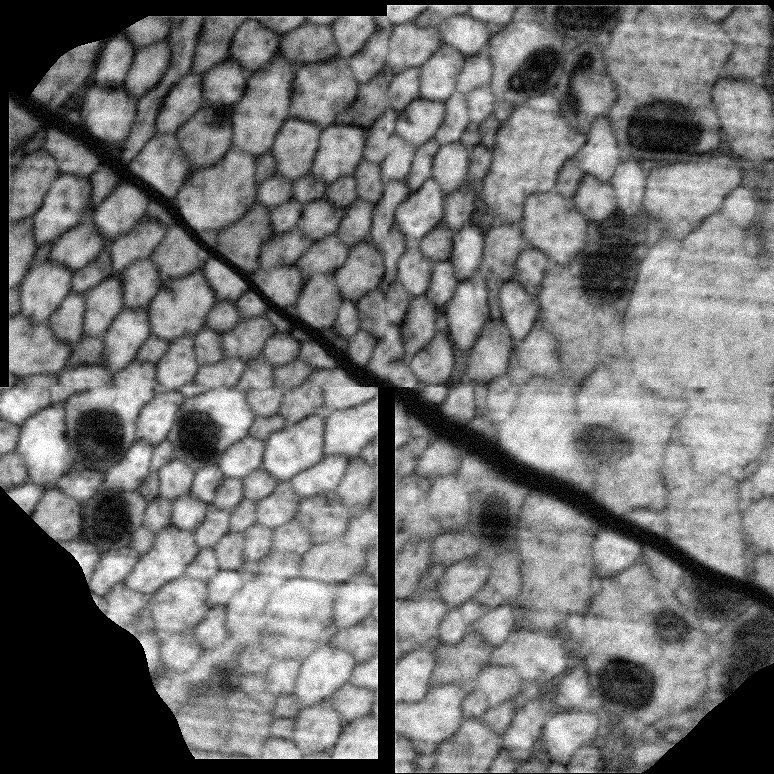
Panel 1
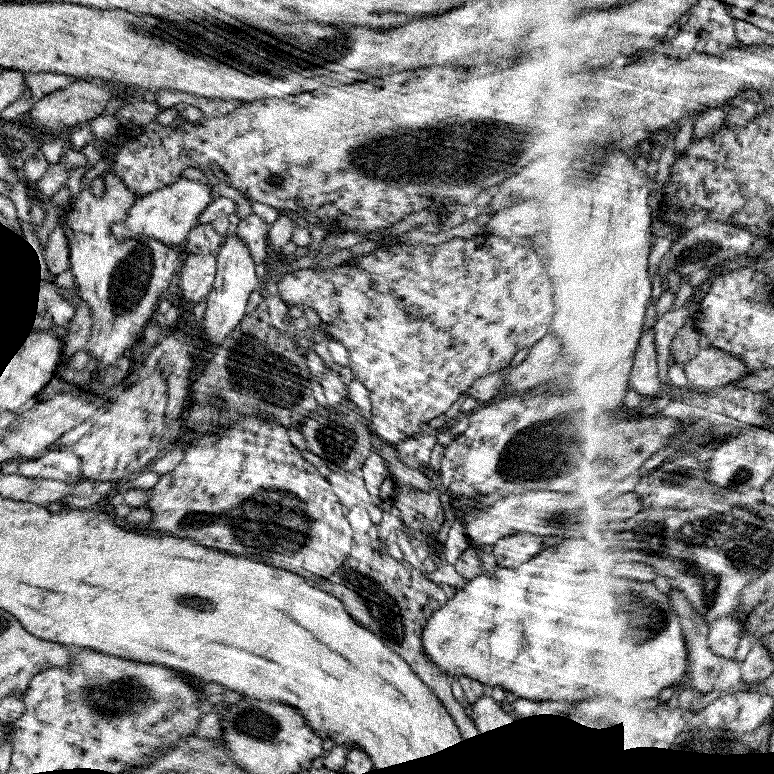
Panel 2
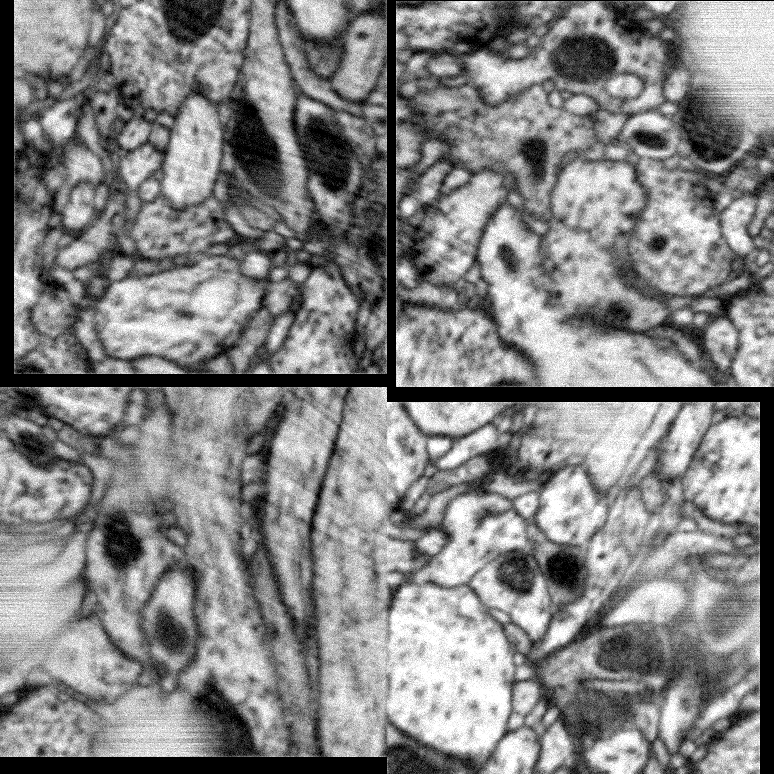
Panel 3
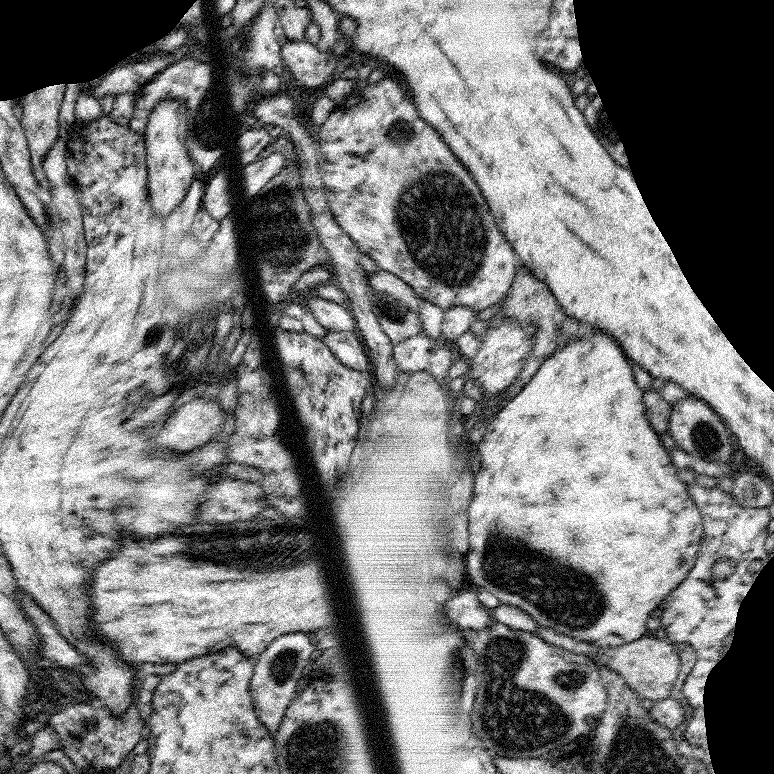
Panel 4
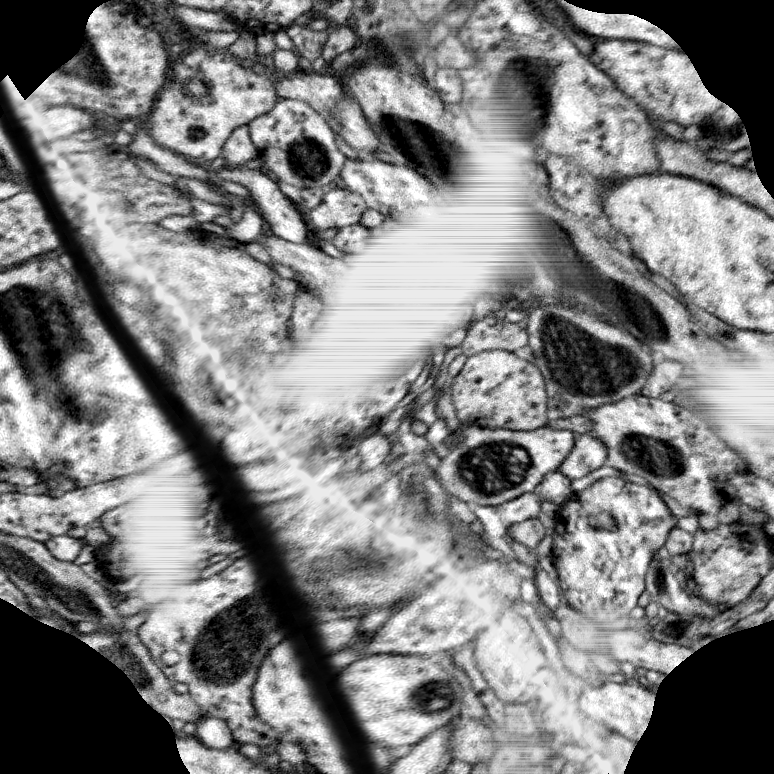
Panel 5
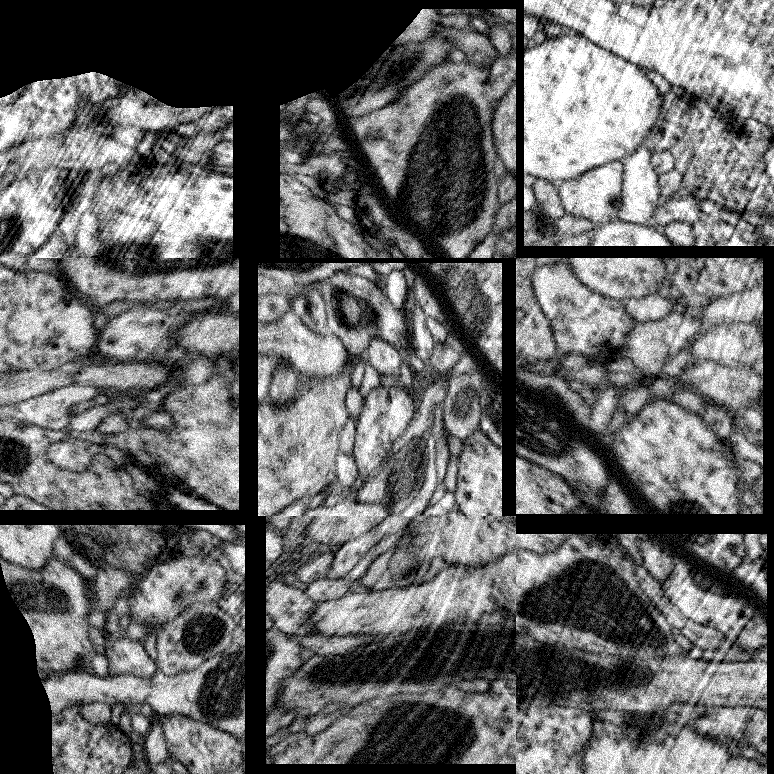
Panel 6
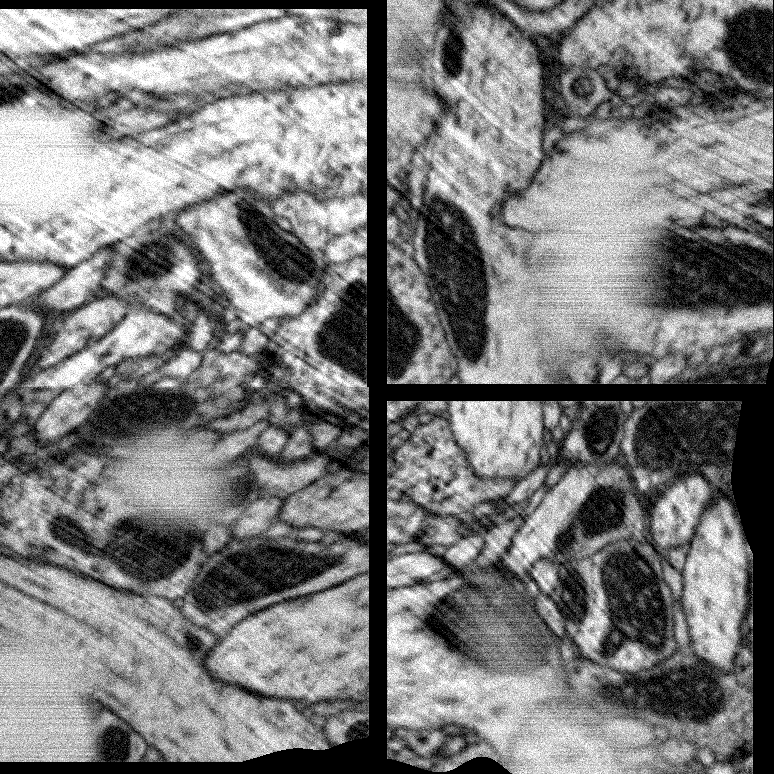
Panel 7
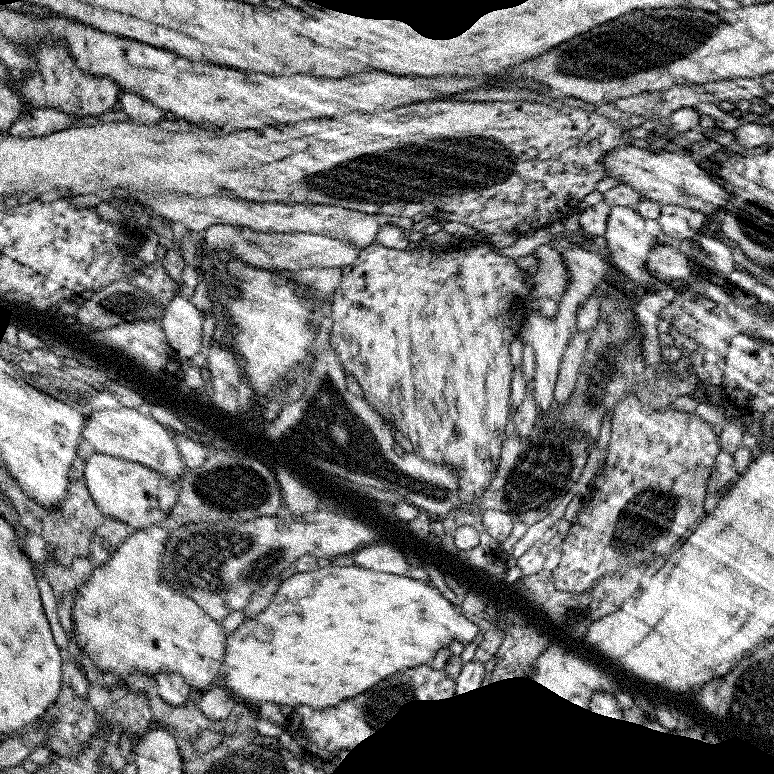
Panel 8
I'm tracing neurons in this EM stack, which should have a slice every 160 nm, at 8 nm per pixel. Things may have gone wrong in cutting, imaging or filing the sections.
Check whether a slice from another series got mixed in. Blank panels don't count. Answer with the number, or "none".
1

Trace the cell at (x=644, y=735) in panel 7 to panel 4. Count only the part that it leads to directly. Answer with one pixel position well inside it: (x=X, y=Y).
(x=649, y=664)

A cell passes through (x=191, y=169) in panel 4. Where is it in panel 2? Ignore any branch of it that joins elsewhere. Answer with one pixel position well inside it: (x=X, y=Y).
(x=170, y=216)

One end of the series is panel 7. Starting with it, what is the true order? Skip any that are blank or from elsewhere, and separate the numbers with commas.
7, 4, 2, 8, 3, 5, 6

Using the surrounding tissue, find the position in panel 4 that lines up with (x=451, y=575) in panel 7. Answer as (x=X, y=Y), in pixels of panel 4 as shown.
(x=469, y=512)

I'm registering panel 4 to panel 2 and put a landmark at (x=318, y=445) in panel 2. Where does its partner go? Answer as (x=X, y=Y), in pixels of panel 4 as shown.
(x=360, y=276)

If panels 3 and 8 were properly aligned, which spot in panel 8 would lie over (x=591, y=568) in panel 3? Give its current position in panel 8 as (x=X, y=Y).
(x=224, y=461)

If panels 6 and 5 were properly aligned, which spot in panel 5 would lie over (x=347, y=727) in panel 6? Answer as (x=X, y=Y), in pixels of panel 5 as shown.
(x=473, y=104)

